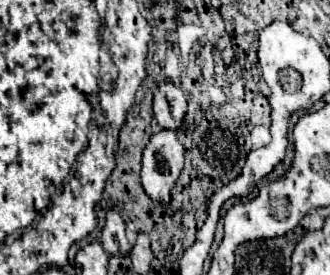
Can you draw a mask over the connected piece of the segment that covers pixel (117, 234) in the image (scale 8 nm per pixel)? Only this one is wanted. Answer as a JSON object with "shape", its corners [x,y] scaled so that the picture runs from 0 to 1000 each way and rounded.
{"shape":[[[327,767],[321,782],[321,818],[309,833],[309,898],[321,920],[352,935],[394,927],[394,884],[376,855],[376,804],[352,767]]]}

